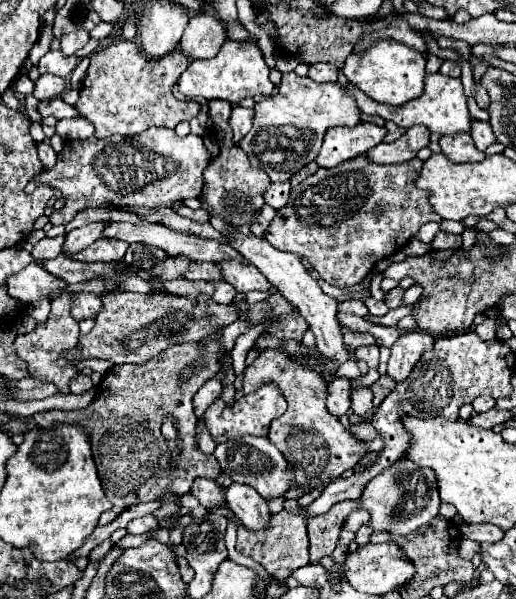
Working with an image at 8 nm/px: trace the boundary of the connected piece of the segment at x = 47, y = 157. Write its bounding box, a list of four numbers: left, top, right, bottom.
[37,143,57,169]

